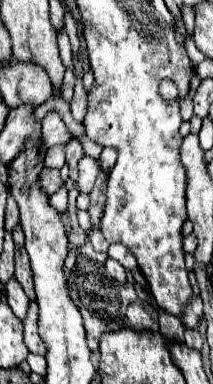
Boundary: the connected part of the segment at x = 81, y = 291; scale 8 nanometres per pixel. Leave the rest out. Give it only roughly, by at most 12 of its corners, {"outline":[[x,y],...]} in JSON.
{"outline":[[79,255],[69,275],[89,349],[125,327],[137,301],[131,283],[117,285],[103,263]]}

